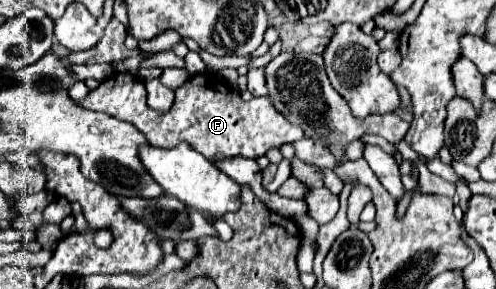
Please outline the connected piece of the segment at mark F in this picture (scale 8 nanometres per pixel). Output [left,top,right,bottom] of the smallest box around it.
[79,73,303,161]

